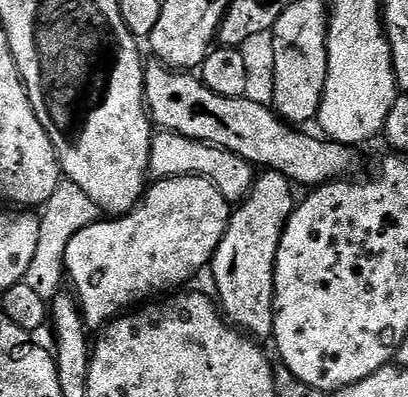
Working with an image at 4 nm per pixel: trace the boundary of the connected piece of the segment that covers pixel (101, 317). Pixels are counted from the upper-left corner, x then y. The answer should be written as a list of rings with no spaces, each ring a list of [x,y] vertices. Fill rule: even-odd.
[[[166,175],[160,179],[154,180],[152,184],[146,188],[145,196],[141,198],[136,209],[130,213],[123,213],[114,216],[112,219],[99,219],[93,225],[83,227],[83,231],[79,231],[79,235],[75,235],[75,239],[71,239],[71,243],[67,243],[65,248],[65,272],[68,280],[73,280],[71,286],[72,292],[75,294],[77,304],[81,306],[81,315],[85,318],[85,324],[90,330],[97,331],[109,324],[115,317],[122,316],[126,311],[132,310],[134,307],[140,306],[142,303],[148,302],[156,293],[164,294],[165,288],[169,291],[176,290],[184,281],[189,281],[201,268],[208,266],[212,262],[215,251],[219,247],[219,243],[223,239],[223,235],[229,226],[229,218],[231,216],[231,203],[219,191],[219,187],[215,187],[215,183],[211,183],[205,177],[194,177],[192,175]]]

